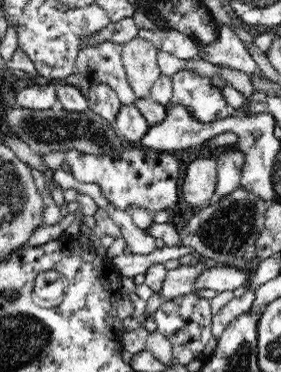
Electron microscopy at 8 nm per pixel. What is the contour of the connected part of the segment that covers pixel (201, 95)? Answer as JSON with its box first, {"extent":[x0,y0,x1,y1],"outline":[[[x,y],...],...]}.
{"extent":[165,68,239,123],"outline":[[[184,68],[171,75],[171,79],[173,94],[170,103],[165,105],[167,111],[175,106],[183,106],[190,116],[202,123],[212,123],[239,114],[226,103],[222,90],[214,86],[210,78]]]}

